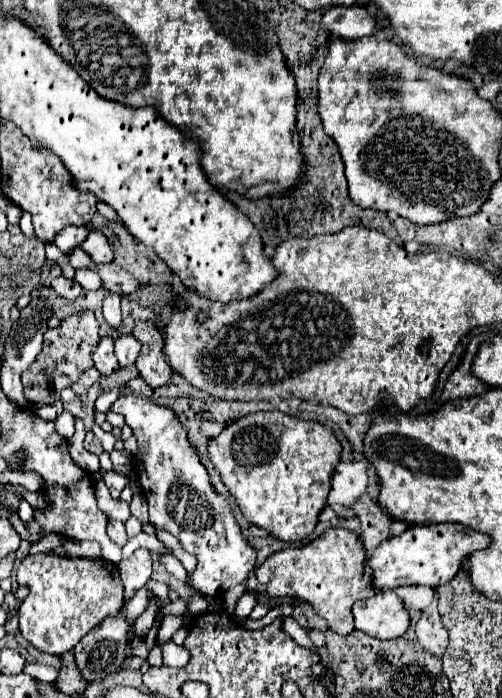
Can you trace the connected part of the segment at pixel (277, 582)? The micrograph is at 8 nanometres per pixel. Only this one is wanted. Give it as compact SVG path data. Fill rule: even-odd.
M329 528L313 542L301 548L279 550L255 570L259 584L267 596L289 596L309 602L317 614L321 614L329 626L347 636L353 632L351 604L355 600L367 600L371 592L371 578L365 576L365 548L357 534L343 528Z

